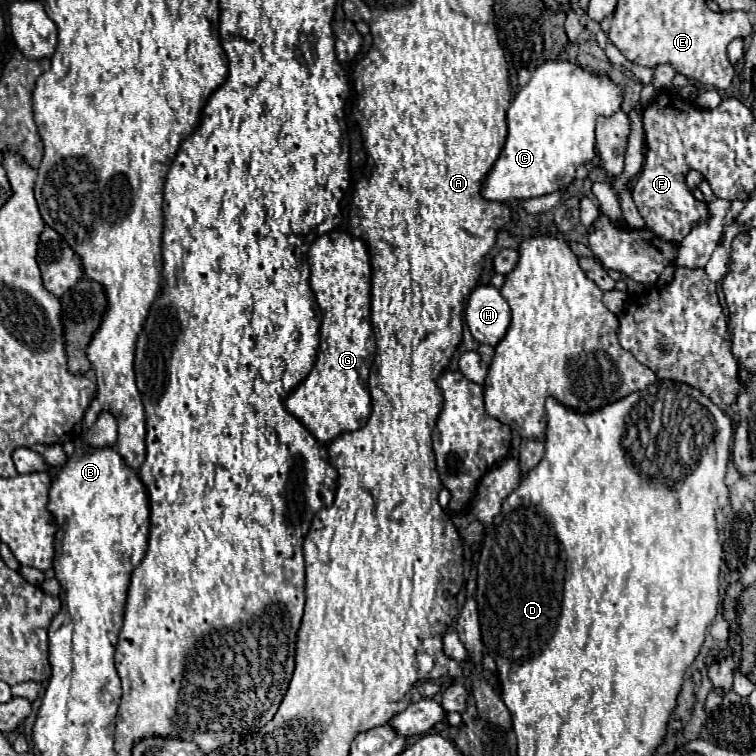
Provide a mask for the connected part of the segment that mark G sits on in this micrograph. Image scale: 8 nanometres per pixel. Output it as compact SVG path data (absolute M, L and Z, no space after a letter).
M341 230L327 232L309 248L309 266L309 282L323 312L321 344L313 370L285 398L285 408L321 444L329 444L343 432L363 428L371 414L367 378L375 360L375 336L371 328L371 264L367 244Z

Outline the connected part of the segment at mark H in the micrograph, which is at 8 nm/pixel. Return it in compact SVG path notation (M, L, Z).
M477 286L465 308L465 322L477 342L497 346L509 328L511 310L497 288Z

